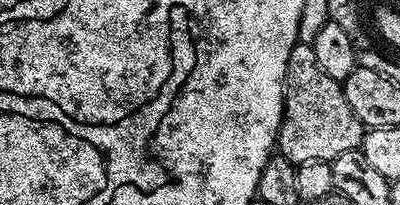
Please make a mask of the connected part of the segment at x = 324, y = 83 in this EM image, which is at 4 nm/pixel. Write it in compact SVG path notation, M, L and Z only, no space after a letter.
M298 43L290 51L288 60L288 74L284 80L284 114L280 124L280 133L276 136L276 149L279 156L290 159L293 165L301 165L310 159L319 161L333 161L338 155L342 155L351 149L363 146L366 127L350 111L350 103L346 103L344 86L341 82L330 79L322 67L318 67L318 58L314 55L314 47L311 43Z

